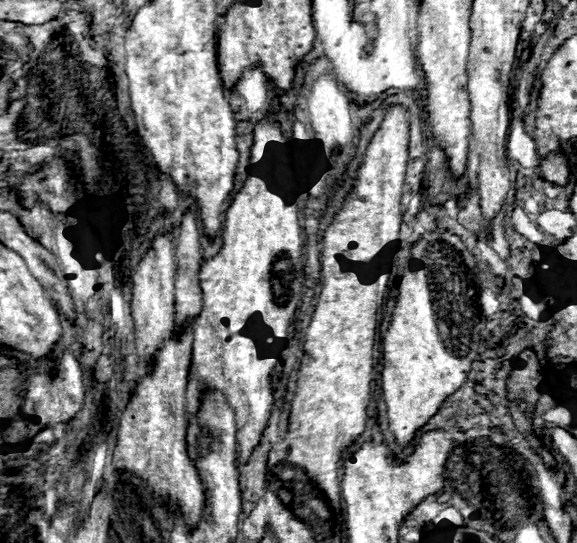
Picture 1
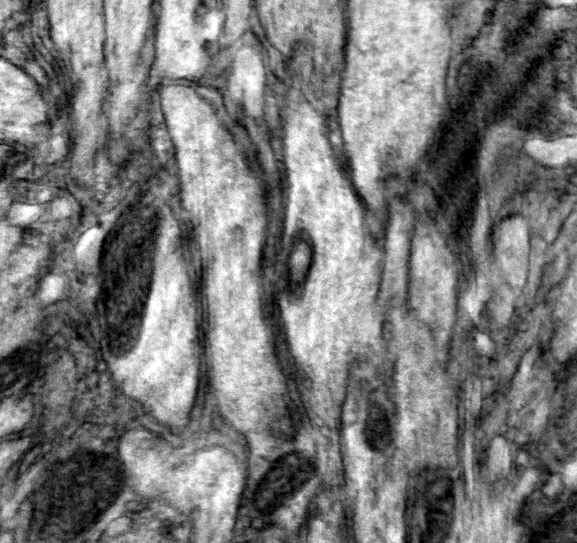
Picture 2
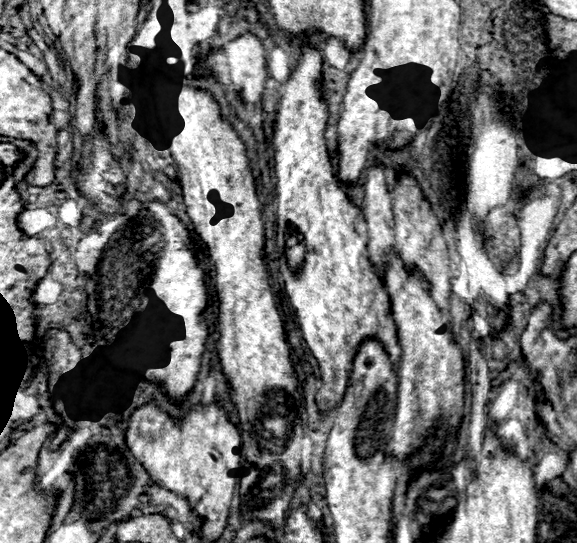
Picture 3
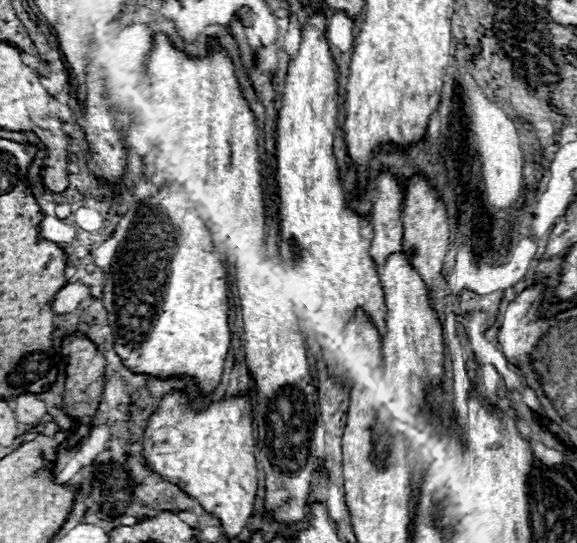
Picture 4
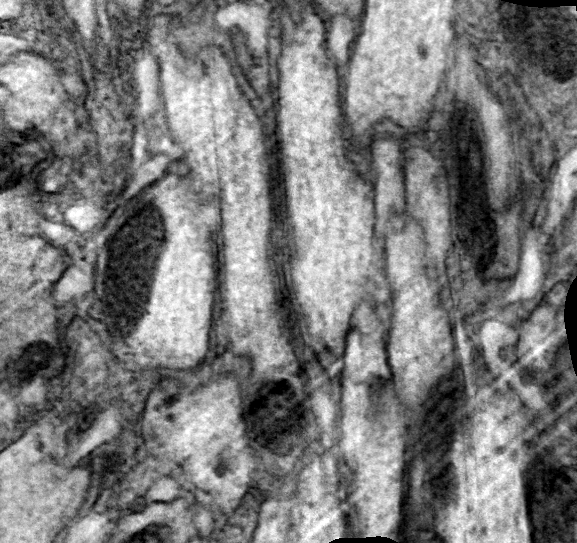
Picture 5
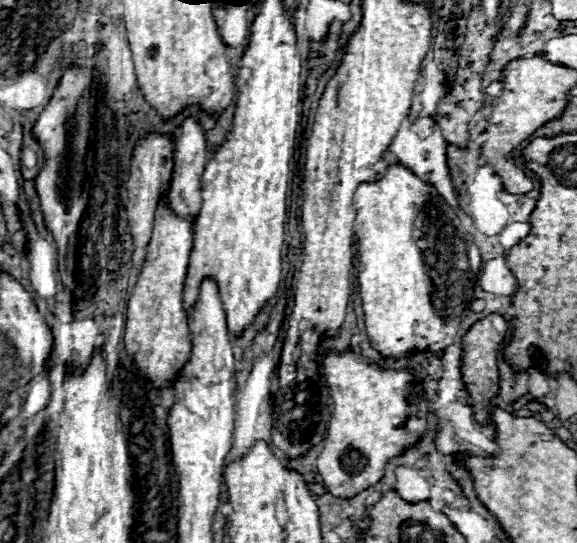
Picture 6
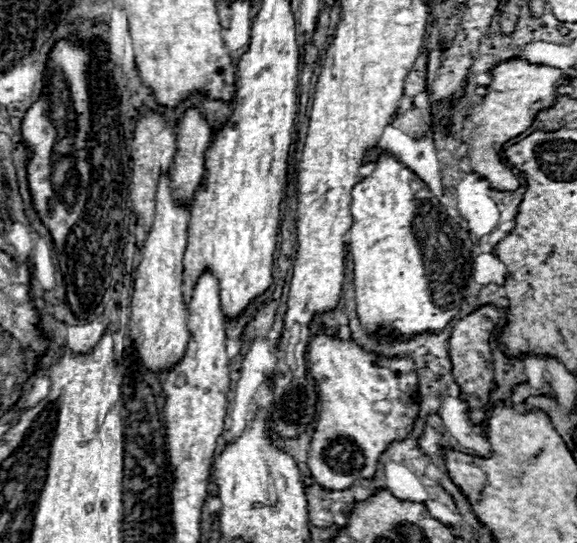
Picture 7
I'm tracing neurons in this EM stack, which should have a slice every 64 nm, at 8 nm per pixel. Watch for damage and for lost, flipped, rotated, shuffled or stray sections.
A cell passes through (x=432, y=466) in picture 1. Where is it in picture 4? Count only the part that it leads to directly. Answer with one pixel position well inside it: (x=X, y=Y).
(x=214, y=455)

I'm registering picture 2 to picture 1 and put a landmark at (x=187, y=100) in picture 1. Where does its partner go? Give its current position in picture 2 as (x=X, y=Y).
(x=382, y=99)

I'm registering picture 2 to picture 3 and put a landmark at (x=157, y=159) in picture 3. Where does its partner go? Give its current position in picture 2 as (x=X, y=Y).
(x=157, y=145)

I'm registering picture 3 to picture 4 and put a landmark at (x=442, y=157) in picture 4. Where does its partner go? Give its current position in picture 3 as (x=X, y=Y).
(x=436, y=144)

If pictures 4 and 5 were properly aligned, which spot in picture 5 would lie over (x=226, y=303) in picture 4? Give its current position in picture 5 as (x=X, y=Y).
(x=207, y=307)

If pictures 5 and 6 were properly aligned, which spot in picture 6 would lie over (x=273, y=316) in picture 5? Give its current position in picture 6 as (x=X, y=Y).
(x=303, y=316)

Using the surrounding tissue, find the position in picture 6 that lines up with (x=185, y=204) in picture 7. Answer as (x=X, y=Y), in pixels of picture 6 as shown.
(x=185, y=202)

